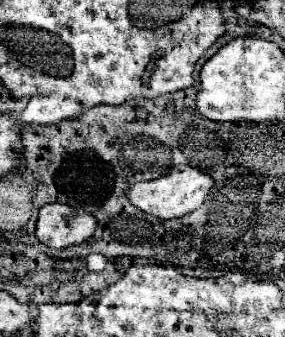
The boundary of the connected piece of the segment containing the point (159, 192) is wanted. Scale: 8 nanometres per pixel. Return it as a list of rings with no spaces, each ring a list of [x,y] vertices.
[[[180,164],[180,166],[174,166],[170,170],[170,174],[166,174],[166,176],[160,176],[150,182],[138,182],[136,186],[132,186],[128,190],[128,198],[140,210],[168,220],[168,218],[178,218],[178,216],[184,216],[184,214],[196,210],[204,202],[204,198],[208,196],[212,186],[214,186],[212,176],[204,174],[202,170],[198,170],[194,166]]]

